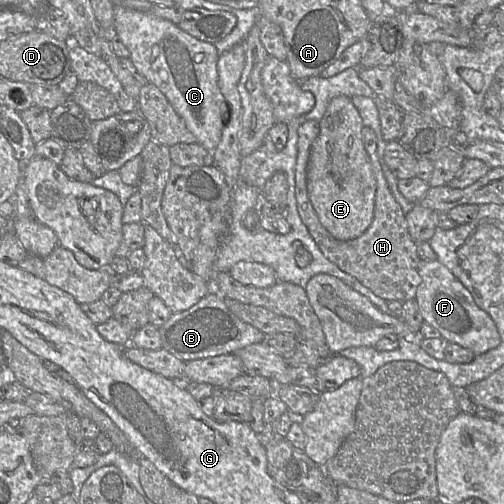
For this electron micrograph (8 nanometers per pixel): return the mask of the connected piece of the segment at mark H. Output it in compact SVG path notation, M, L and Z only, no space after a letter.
M308 120L304 122L298 129L298 157L295 171L295 195L297 201L297 208L303 223L307 226L311 236L319 246L324 256L331 262L336 264L342 271L352 275L359 280L365 287L369 288L375 295L384 300L399 300L405 302L407 300L415 299L418 286L421 284L422 278L419 274L419 263L421 261L416 242L411 238L408 232L406 215L401 206L394 198L382 167L378 158L377 139L375 132L367 126L362 129L362 139L364 147L369 155L372 163L373 172L377 182L377 189L375 195L374 218L368 229L358 238L348 241L341 241L332 236L332 234L321 224L319 217L314 209L308 194L308 163L310 160L311 147L320 132L320 121Z

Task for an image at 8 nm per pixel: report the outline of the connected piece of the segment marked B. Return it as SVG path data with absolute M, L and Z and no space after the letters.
M211 290L190 309L172 314L159 328L162 348L188 362L236 353L249 345L261 343L265 334L235 316L226 306L224 299L216 290Z

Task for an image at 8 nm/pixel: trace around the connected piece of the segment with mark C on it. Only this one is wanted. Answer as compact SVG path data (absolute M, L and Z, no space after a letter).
M122 5L115 6L114 29L127 47L137 72L166 96L188 130L196 137L198 144L213 152L219 145L223 130L230 119L230 107L218 85L217 61L220 54L216 46L194 38L169 20Z

